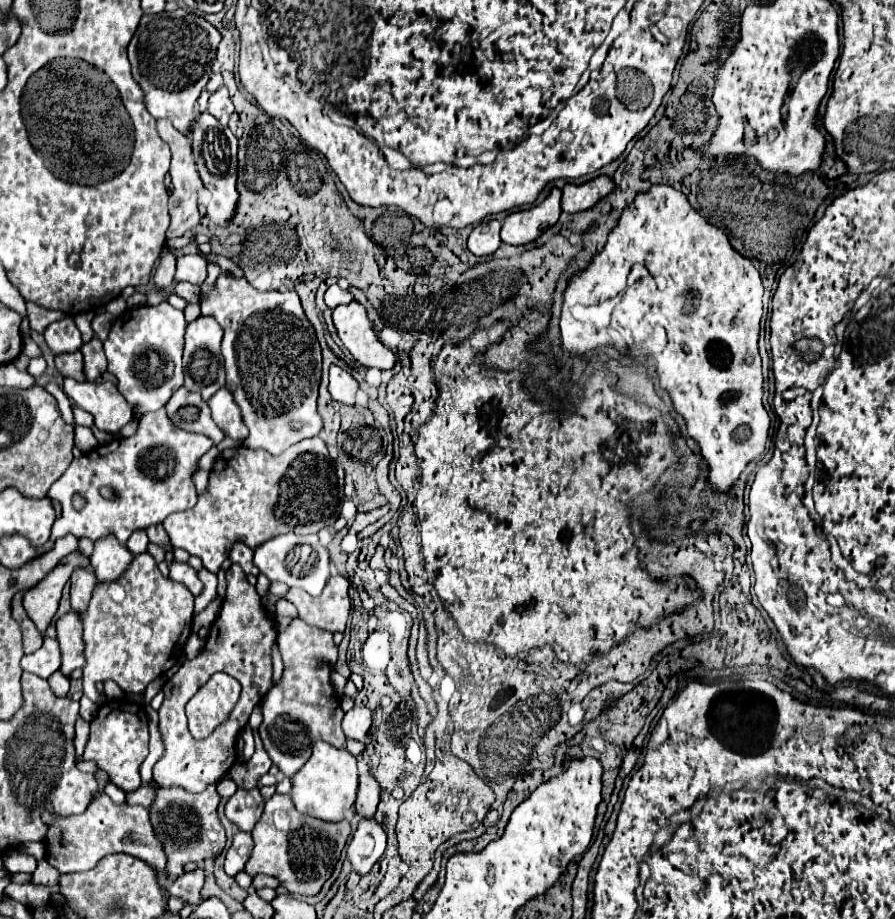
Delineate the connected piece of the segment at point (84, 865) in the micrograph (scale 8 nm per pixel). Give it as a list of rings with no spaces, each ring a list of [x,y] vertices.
[[[100,794],[94,798],[84,814],[68,816],[68,818],[54,818],[48,812],[42,816],[44,822],[50,826],[46,834],[48,842],[48,856],[46,860],[60,870],[62,874],[68,872],[84,872],[96,866],[104,856],[124,852],[132,854],[148,864],[152,864],[158,870],[160,884],[164,886],[164,870],[166,870],[166,856],[160,848],[160,842],[156,840],[152,832],[152,824],[148,820],[148,810],[142,806],[130,806],[122,804],[116,806],[106,794]]]

